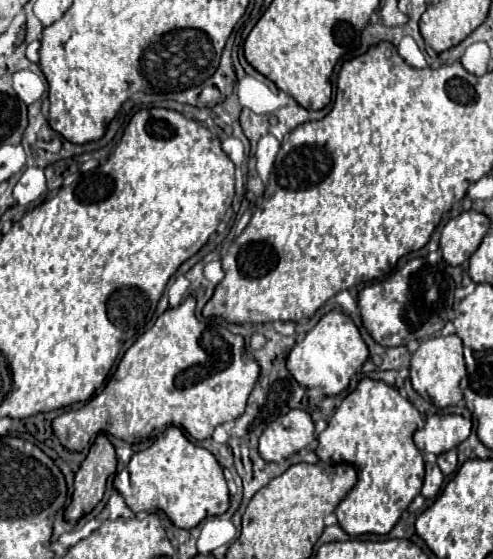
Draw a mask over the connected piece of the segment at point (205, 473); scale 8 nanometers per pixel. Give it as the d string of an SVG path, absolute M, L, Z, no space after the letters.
M168 427L148 449L134 453L128 471L116 475L114 487L134 513L160 509L176 527L192 529L202 519L222 515L228 509L230 495L220 463L208 449L190 443L178 427Z

